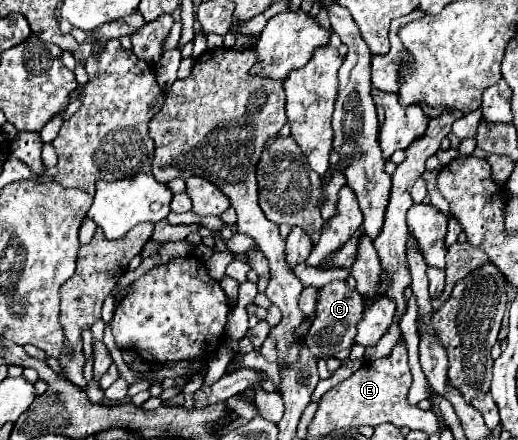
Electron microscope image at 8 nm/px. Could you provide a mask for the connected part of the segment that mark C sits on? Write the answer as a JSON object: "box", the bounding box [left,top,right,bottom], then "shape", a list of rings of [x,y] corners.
{"box":[306,281,366,357],"shape":[[[332,281],[328,285],[324,285],[320,289],[320,299],[318,299],[318,307],[316,307],[316,319],[308,331],[306,337],[306,345],[310,347],[312,355],[320,357],[332,357],[334,353],[342,351],[342,349],[350,349],[354,345],[354,337],[356,337],[356,325],[362,319],[366,305],[364,299],[358,291],[350,289],[348,283],[344,281]]]}

